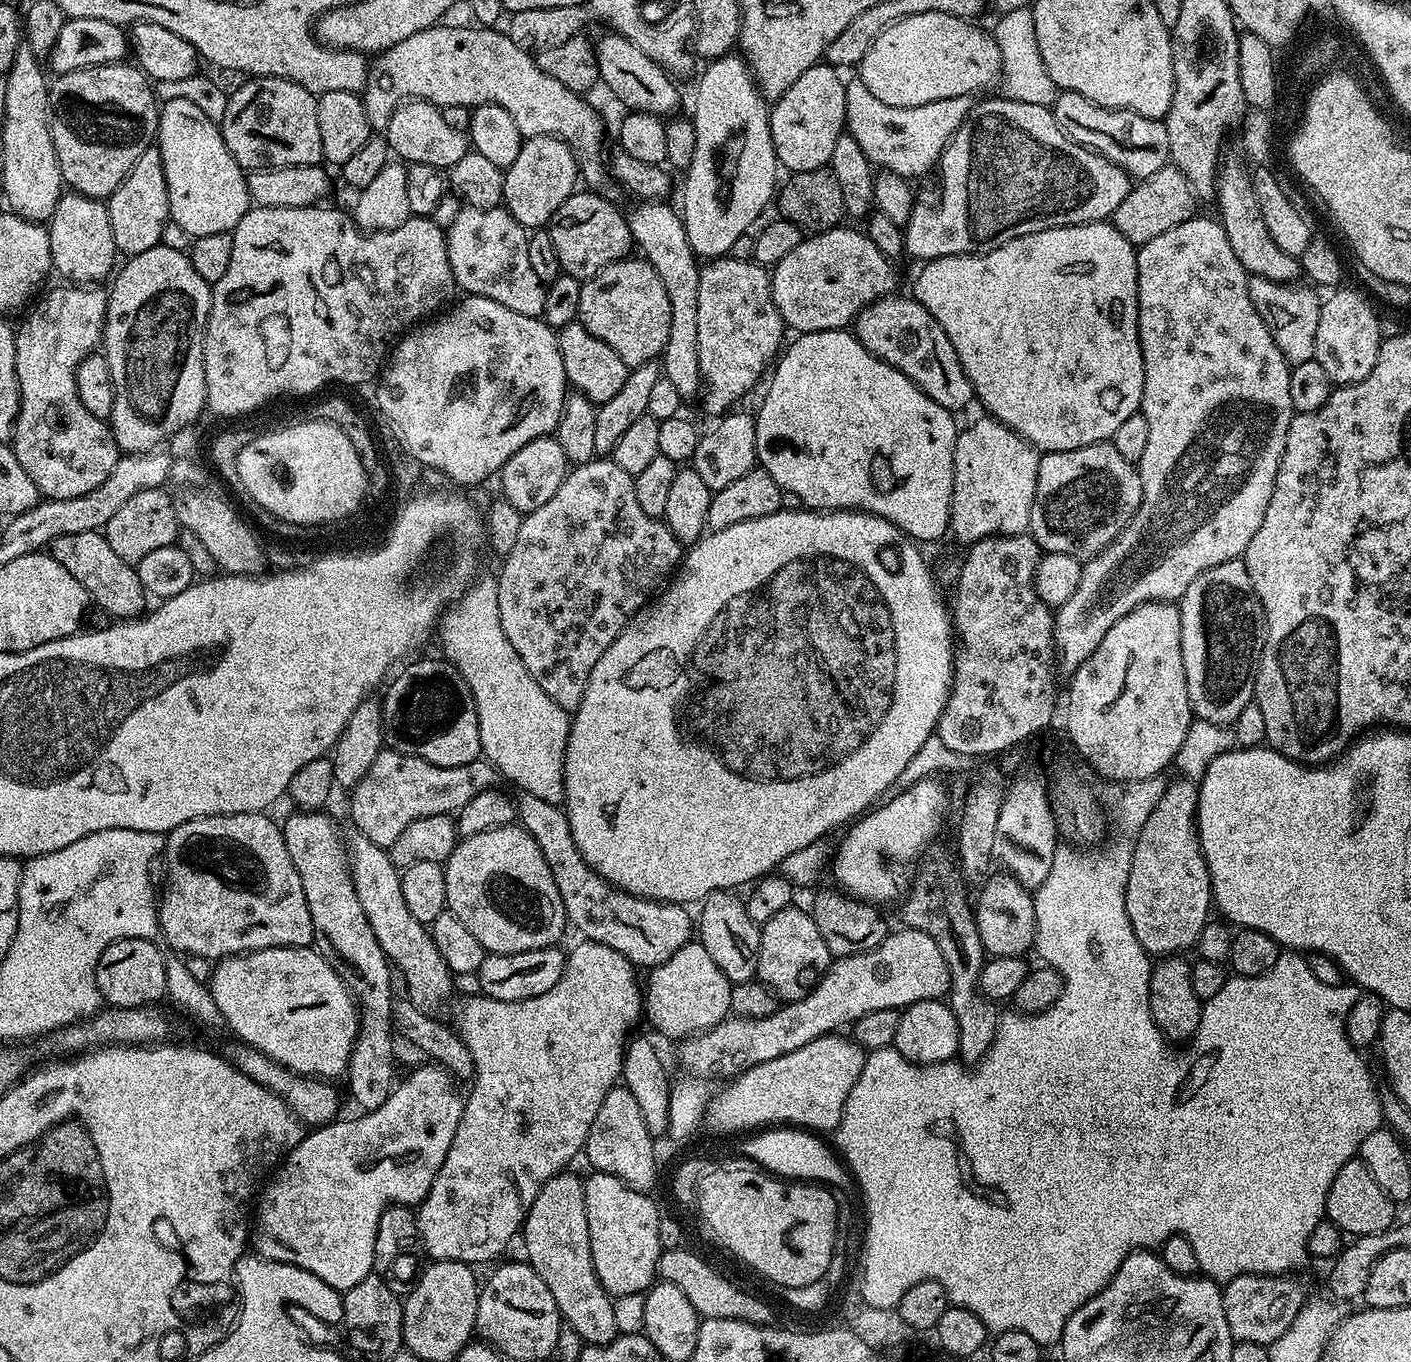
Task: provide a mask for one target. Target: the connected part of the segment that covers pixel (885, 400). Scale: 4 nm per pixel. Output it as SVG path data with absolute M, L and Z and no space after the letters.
M835 328L821 332L806 332L795 338L797 340L792 345L789 343L783 349L779 359L775 361L770 372L772 381L768 384L768 393L765 394L764 401L760 404L760 413L755 413L754 416L756 458L759 467L765 468L770 478L774 478L774 482L778 482L781 489L797 493L805 509L869 512L886 518L903 535L905 532L906 535L913 536L916 540L936 540L944 531L947 533L952 523L954 446L958 435L957 417L948 409L938 406L938 402L931 400L913 380L906 378L902 370L894 370L894 366L870 354L870 350L866 350L866 346L862 346L862 342L851 331Z

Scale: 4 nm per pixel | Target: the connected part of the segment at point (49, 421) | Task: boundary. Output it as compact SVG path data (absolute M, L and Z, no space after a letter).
M100 286L72 287L76 288L45 291L31 305L32 313L15 329L20 409L10 447L41 497L50 500L78 498L102 486L122 455L111 427L82 406L76 385L78 366L104 339L108 294Z

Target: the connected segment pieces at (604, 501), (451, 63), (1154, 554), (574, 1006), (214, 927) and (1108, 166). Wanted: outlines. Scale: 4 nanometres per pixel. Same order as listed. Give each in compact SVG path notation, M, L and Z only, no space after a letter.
M611 458L575 465L562 486L554 490L554 498L523 517L514 550L503 557L500 576L495 577L498 614L510 646L514 646L518 658L522 658L530 678L569 714L582 702L588 675L598 658L606 654L614 638L618 638L628 621L653 599L654 593L677 571L682 560L680 540L674 538L661 517L646 514L642 506L638 506L635 485L633 476L626 474Z
M437 26L434 28L427 28L426 30L418 30L418 34L410 34L410 38L402 38L402 42L398 42L394 46L385 48L383 52L379 53L379 55L377 55L375 59L373 59L371 63L369 63L368 80L366 81L362 89L362 99L364 102L364 109L366 110L366 118L370 122L370 126L372 127L373 133L380 134L380 133L383 133L385 129L387 129L388 125L392 121L392 116L394 115L394 113L396 113L397 108L401 107L401 105L403 105L405 102L408 102L404 100L409 100L409 102L415 102L417 100L425 100L426 102L430 102L431 104L435 104L439 106L441 109L446 109L446 108L449 108L450 106L462 106L463 108L467 108L471 110L473 108L477 108L479 104L493 104L494 106L502 106L502 110L507 110L510 113L510 118L514 118L514 123L518 126L518 130L522 133L522 135L524 135L524 137L527 138L530 136L558 136L560 137L561 140L565 141L568 147L571 148L572 153L576 155L576 166L577 166L577 169L579 169L579 172L578 172L579 179L583 181L583 183L585 180L585 182L588 183L585 185L587 185L587 187L591 189L591 191L601 193L609 198L615 197L614 194L616 192L616 188L618 189L618 184L617 184L617 181L613 180L612 178L612 174L610 171L610 164L609 164L609 161L606 159L606 152L604 156L604 124L602 121L600 121L599 114L596 113L595 110L592 109L591 106L588 105L586 101L584 101L587 99L585 99L585 97L581 95L581 93L571 92L570 90L566 90L566 86L562 86L562 82L558 82L554 78L550 78L550 74L542 74L542 70L536 65L535 55L533 55L533 53L531 52L527 52L526 50L522 50L518 46L514 46L514 42L511 40L511 38L509 38L508 35L506 35L503 31L497 30L495 27L492 27L492 26L471 26L472 28L444 28L444 27L445 26Z
M1197 214L1192 219L1182 222L1182 226L1173 226L1172 229L1165 230L1163 234L1158 234L1158 238L1150 238L1150 242L1137 247L1136 265L1138 266L1138 330L1140 331L1140 345L1142 346L1142 358L1144 359L1144 389L1142 390L1139 411L1143 412L1146 418L1146 427L1149 429L1149 432L1146 433L1146 451L1142 454L1138 465L1140 477L1142 478L1142 498L1144 500L1140 504L1140 509L1134 514L1134 518L1125 526L1122 534L1118 534L1118 538L1113 544L1106 550L1096 552L1093 555L1093 560L1081 567L1078 590L1074 590L1074 595L1061 608L1055 609L1056 638L1054 648L1058 653L1059 667L1061 664L1066 670L1065 673L1068 674L1078 671L1080 664L1086 662L1086 658L1090 658L1090 654L1094 654L1098 642L1102 642L1102 638L1106 638L1106 630L1110 630L1110 626L1114 626L1114 622L1118 622L1118 618L1130 614L1135 608L1143 604L1179 601L1180 597L1186 594L1186 586L1190 586L1190 582L1194 582L1194 578L1198 578L1198 574L1202 574L1214 566L1222 566L1222 562L1230 562L1231 560L1238 560L1243 557L1246 546L1250 546L1250 538L1254 538L1254 534L1258 531L1258 526L1262 526L1262 518L1266 515L1266 506L1270 506L1270 494L1274 490L1278 466L1282 462L1282 454L1286 450L1286 434L1290 430L1290 422L1294 415L1294 409L1290 402L1290 374L1292 373L1292 369L1287 358L1282 354L1282 350L1278 350L1278 346L1274 346L1274 338L1270 338L1270 330L1266 330L1266 322L1262 322L1262 318L1258 318L1258 310L1254 310L1254 302L1250 302L1250 294L1248 293L1249 275L1245 272L1242 262L1238 262L1238 257L1234 255L1234 249L1230 246L1230 238L1226 238L1226 230L1220 224L1219 219L1212 217L1211 220L1208 216Z
M581 939L580 945L571 953L567 953L562 970L562 978L546 990L546 994L538 994L534 998L525 1000L492 1000L483 994L468 996L456 1008L456 1022L454 1028L459 1033L466 1049L470 1052L474 1062L475 1076L470 1081L472 1093L467 1093L464 1100L464 1113L460 1119L458 1130L454 1134L454 1142L450 1142L450 1150L442 1162L436 1177L432 1179L432 1185L428 1191L428 1197L418 1205L416 1212L416 1225L420 1231L420 1243L424 1245L424 1251L432 1260L453 1260L479 1266L495 1256L500 1256L508 1248L512 1239L517 1239L518 1233L523 1229L524 1220L532 1209L534 1198L538 1190L550 1178L560 1175L569 1167L568 1163L577 1155L583 1153L584 1143L588 1140L590 1126L594 1126L594 1117L598 1114L598 1106L606 1098L611 1088L617 1087L623 1070L624 1049L630 1039L631 1028L639 1020L646 1008L646 1000L642 995L642 980L638 975L635 964L630 963L618 950L610 950L610 946L602 946L593 940Z
M243 812L242 814L226 814L225 816L203 816L194 818L173 832L167 833L163 850L164 861L168 863L168 873L162 885L164 897L158 900L160 914L160 930L163 943L168 943L173 953L200 955L202 958L219 962L225 956L239 956L242 952L257 952L263 948L307 948L312 944L312 919L306 902L306 894L302 890L302 878L298 878L298 870L290 858L290 850L286 850L284 834L279 823L268 817L264 812Z
M999 99L984 100L981 104L979 102L973 103L971 110L968 111L968 117L962 122L962 126L958 126L958 130L950 138L950 142L944 147L944 152L940 156L938 165L938 173L940 172L940 205L937 208L913 207L907 224L903 225L904 252L907 255L912 255L914 259L920 260L919 262L937 260L943 256L967 256L969 254L989 252L1014 238L1022 238L1026 234L1034 234L1051 228L1065 228L1071 224L1095 224L1107 221L1112 212L1118 210L1118 206L1122 206L1122 198L1126 198L1126 194L1134 186L1128 173L1123 172L1117 164L1110 162L1105 156L1100 156L1098 153L1093 152L1085 144L1078 144L1076 141L1071 140L1061 130L1060 123L1056 121L1051 107L1043 104L1022 102L1021 100Z

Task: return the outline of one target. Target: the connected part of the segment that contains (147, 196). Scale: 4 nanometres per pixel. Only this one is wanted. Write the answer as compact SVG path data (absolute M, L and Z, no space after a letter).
M153 146L138 154L138 162L134 162L130 174L126 174L118 190L114 190L106 203L117 253L125 257L137 256L142 254L142 250L150 250L163 241L164 228L170 223L170 217L166 170L162 170L162 154L159 148Z

